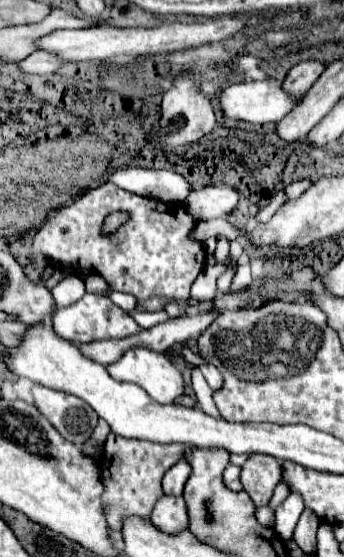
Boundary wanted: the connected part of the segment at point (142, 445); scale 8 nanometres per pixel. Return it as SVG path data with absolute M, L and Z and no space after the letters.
M110 432L104 444L104 456L100 460L104 494L102 502L106 504L106 522L110 530L122 528L122 516L150 516L154 502L164 494L162 476L186 454L182 444L152 444L146 440L132 440Z

